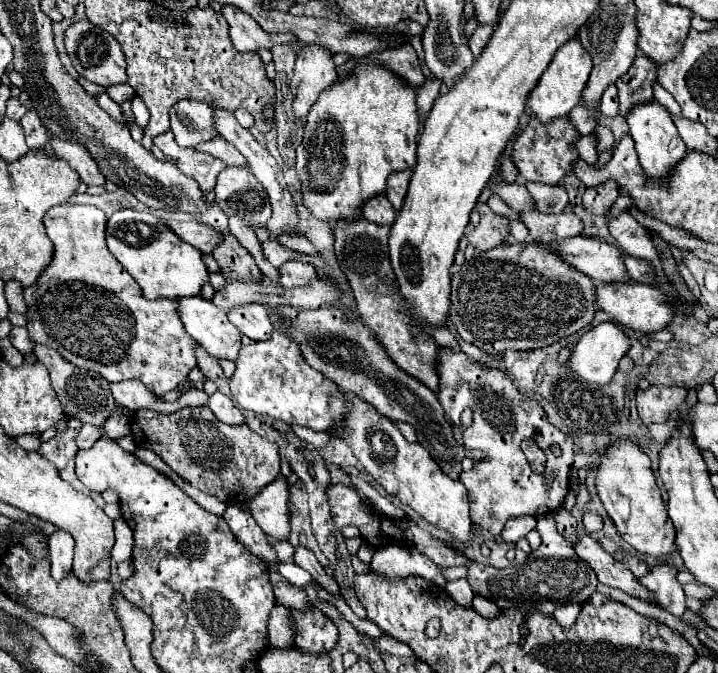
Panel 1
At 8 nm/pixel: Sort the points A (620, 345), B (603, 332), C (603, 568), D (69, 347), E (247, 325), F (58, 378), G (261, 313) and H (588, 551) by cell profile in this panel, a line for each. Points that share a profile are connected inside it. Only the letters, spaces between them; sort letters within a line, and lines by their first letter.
A B
C H
D
E G
F

